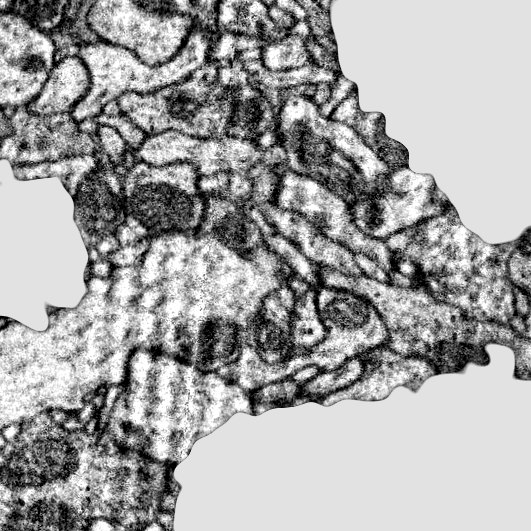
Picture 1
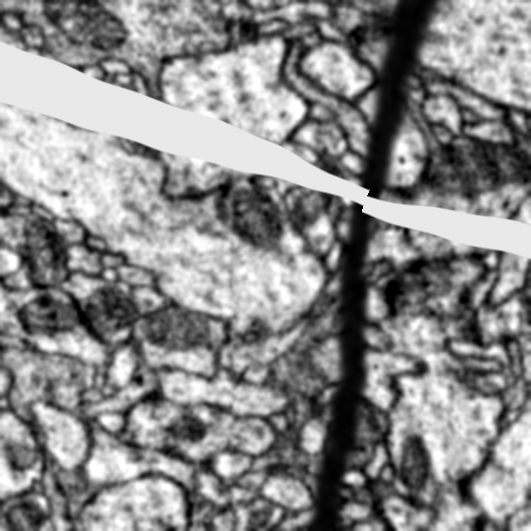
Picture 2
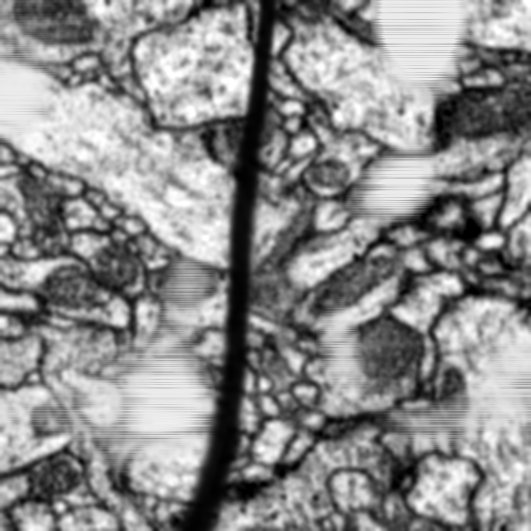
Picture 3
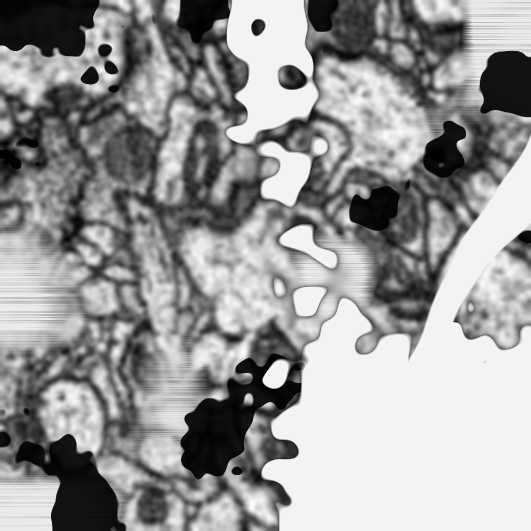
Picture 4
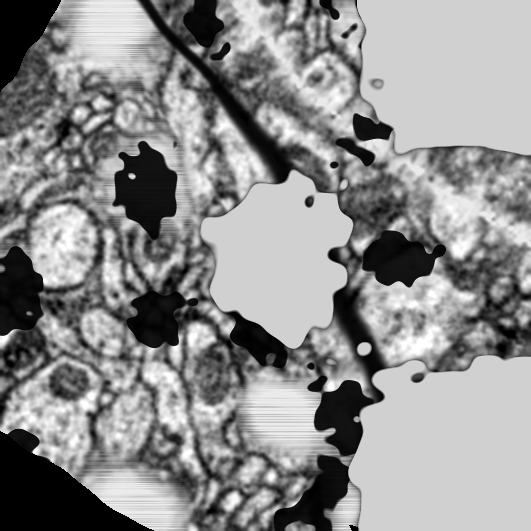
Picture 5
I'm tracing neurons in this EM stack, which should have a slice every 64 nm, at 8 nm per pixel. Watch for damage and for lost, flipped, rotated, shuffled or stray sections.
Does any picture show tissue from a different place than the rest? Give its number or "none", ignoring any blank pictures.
none

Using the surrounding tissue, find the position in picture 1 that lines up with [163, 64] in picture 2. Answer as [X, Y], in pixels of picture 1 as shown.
[115, 440]

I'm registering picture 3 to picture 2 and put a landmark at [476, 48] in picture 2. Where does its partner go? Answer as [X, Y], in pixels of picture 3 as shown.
[471, 1]

